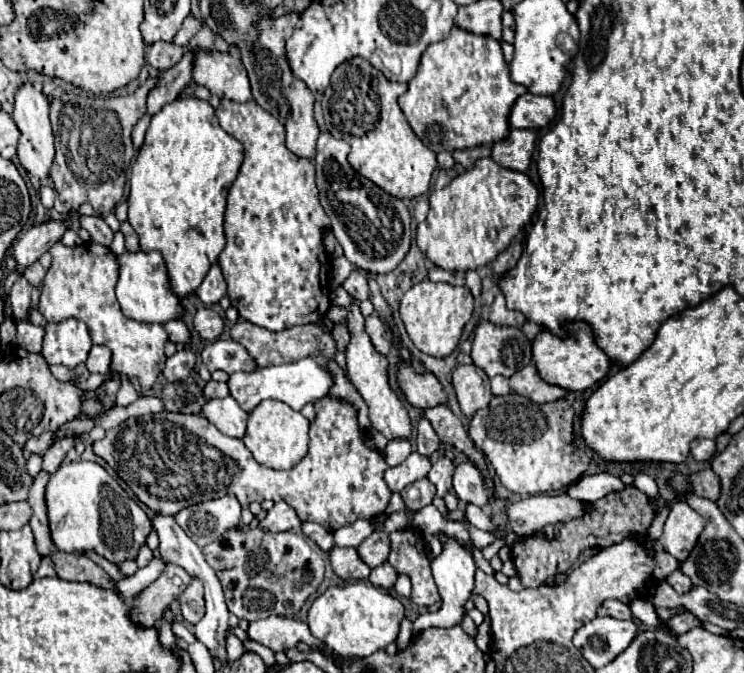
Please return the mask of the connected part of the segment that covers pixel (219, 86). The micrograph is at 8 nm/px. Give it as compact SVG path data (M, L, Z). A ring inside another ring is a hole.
M194 49L192 81L204 85L212 95L226 97L230 101L250 101L250 83L242 61L234 55L220 51Z

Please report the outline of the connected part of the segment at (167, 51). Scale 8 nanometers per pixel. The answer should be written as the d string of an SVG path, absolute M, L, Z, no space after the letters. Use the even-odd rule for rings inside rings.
M164 41L150 43L146 45L146 61L158 71L166 71L182 59L184 51L186 51L184 47L174 45L174 43L164 43Z

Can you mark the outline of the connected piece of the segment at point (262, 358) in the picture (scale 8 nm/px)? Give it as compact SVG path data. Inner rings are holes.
M238 319L238 323L230 329L230 337L232 337L232 341L244 345L244 349L248 349L248 353L260 367L294 363L298 359L312 357L324 371L328 371L326 363L330 359L334 359L334 355L336 355L336 343L334 343L332 333L324 331L318 323L308 323L308 325L300 325L294 329L286 329L286 333L270 333L258 325L250 325L248 321Z

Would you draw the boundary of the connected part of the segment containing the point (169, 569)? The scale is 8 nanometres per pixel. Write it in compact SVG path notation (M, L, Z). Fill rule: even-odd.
M168 563L162 575L150 583L134 601L132 617L134 621L150 627L154 625L166 611L166 607L190 585L192 577L178 565Z

